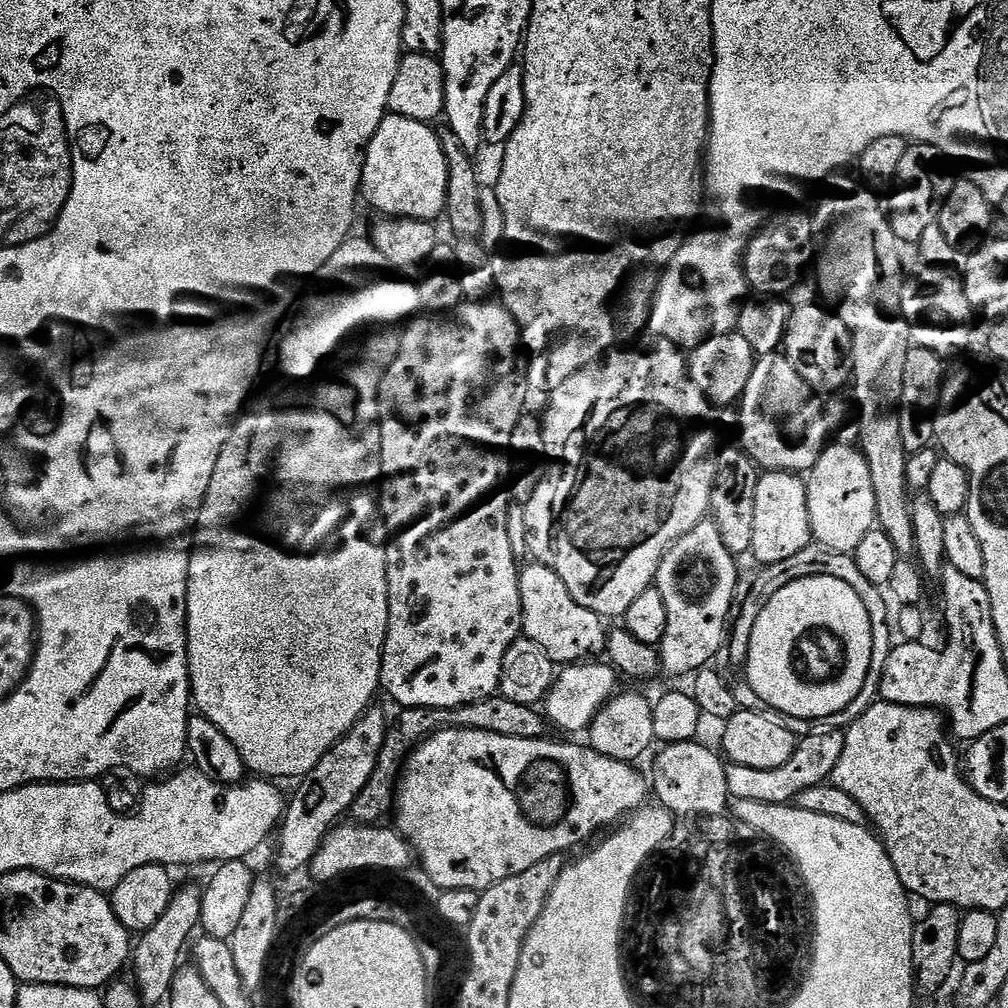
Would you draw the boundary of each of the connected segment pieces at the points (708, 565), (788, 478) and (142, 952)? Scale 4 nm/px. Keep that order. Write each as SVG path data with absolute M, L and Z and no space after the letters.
M711 518L700 520L698 526L694 526L694 530L682 534L682 538L678 538L666 550L654 581L654 587L662 594L662 602L666 602L668 615L666 634L658 645L665 673L668 671L672 676L687 677L699 672L701 668L709 667L719 652L721 655L726 644L726 629L733 615L732 599L736 593L736 584L740 581L741 569L736 568L736 564L737 557L733 556L730 550L726 550L726 542L722 542L722 534L718 534L718 526Z
M765 471L758 482L758 491L754 501L754 542L751 555L756 556L757 565L767 566L774 562L783 562L786 558L798 554L798 550L806 550L813 543L810 526L810 510L808 509L808 486L803 475L794 472Z
M188 884L184 889L173 891L172 900L158 916L149 929L135 941L134 951L130 956L130 972L136 975L134 987L142 994L145 1005L163 1005L168 999L168 992L172 988L174 974L181 971L180 955L184 952L184 943L193 939L192 931L197 931L200 923L200 911L202 910L201 885Z

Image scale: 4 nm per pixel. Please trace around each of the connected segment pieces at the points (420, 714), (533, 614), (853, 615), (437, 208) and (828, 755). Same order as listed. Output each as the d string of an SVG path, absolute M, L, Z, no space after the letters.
M501 694L487 696L478 702L470 702L457 708L400 708L397 713L397 716L391 717L386 742L382 742L382 754L378 754L378 766L374 766L370 782L366 782L366 786L362 786L362 794L354 798L350 816L355 823L379 825L384 820L383 816L393 811L396 789L402 779L402 765L422 741L444 728L473 728L523 740L543 740L549 735L548 728L550 729L543 711L512 702Z
M528 562L520 568L520 597L522 598L523 635L542 646L542 650L556 666L567 666L591 661L605 651L608 632L605 621L598 614L578 606L566 590L566 582L544 564Z
M802 578L778 590L778 594L766 602L762 614L758 614L746 665L748 684L762 703L800 720L824 722L830 714L838 714L858 698L858 690L862 690L862 682L866 682L866 674L870 674L871 649L870 614L866 614L862 598L858 598L846 582L838 582L838 578Z
M385 115L378 126L374 138L364 151L364 169L360 175L362 200L374 211L385 216L406 216L415 220L435 221L436 216L443 217L446 212L446 182L448 181L448 163L446 154L440 145L439 135L431 132L429 125L422 120L411 120L405 116Z
M823 730L799 741L790 758L790 762L782 762L782 766L774 766L774 770L754 770L754 766L742 766L729 763L728 795L733 801L762 802L763 804L791 805L802 790L808 790L819 784L831 781L834 766L842 758L844 732L840 730Z

